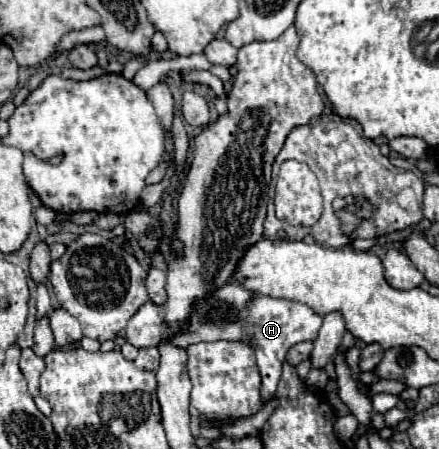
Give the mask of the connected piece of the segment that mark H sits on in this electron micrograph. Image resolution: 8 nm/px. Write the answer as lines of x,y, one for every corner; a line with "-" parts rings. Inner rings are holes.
236,282
222,286
208,300
196,304
196,310
190,316
190,328
174,338
176,346
190,346
194,342
216,342
216,340
244,340
248,338
256,350
258,368
262,374
262,398
268,400
276,392
282,374
282,362
290,346
314,340
322,326
322,316
316,314
310,306
300,302
290,302
282,298
258,296
238,286

